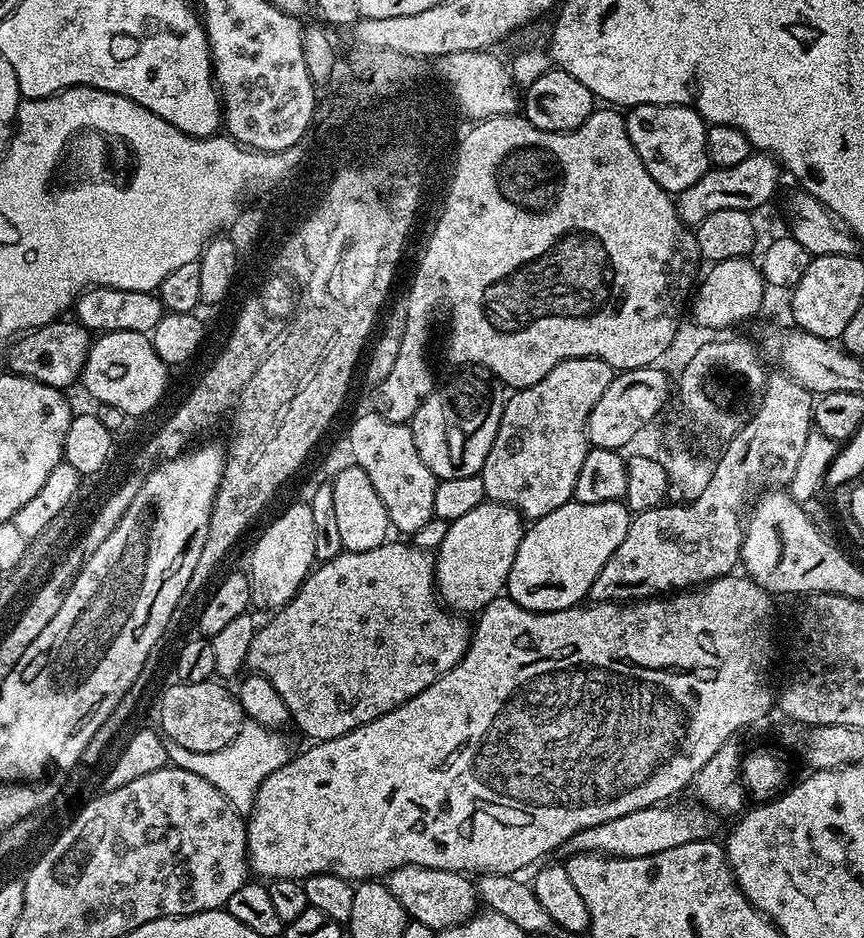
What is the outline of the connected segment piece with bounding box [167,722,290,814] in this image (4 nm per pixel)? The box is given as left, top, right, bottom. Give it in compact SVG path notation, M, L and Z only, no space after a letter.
M245 722L242 730L234 736L230 746L222 746L222 750L210 750L209 752L191 752L186 746L178 746L169 743L168 759L173 765L182 770L190 770L190 774L198 774L198 778L206 778L234 810L241 814L251 813L252 803L256 800L258 786L274 774L274 770L282 770L290 759L288 744L280 737L281 733L275 728L267 728L261 724Z

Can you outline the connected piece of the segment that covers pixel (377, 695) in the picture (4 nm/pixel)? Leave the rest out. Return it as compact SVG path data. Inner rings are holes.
M385 542L374 550L339 552L333 560L323 561L319 566L313 567L302 582L302 586L296 591L296 597L284 608L279 609L273 615L276 617L269 624L261 623L256 629L256 637L250 642L247 667L253 673L265 676L270 686L274 686L278 694L282 694L282 702L286 702L291 723L293 725L296 723L309 736L309 741L319 742L338 738L366 722L374 722L382 718L382 714L410 702L410 698L422 694L426 686L438 682L438 678L442 678L442 674L449 672L466 654L470 643L470 624L464 621L467 619L463 615L449 610L438 599L435 555L424 548L416 547L412 542L392 543Z

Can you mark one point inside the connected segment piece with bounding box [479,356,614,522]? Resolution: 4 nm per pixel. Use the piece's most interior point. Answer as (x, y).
(542, 440)

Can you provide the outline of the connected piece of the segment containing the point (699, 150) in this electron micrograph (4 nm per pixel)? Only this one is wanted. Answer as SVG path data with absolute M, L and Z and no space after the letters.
M637 104L627 109L624 125L634 150L638 150L638 158L642 158L642 166L650 170L650 178L662 190L678 194L708 172L709 125L694 109L683 108L681 104Z

